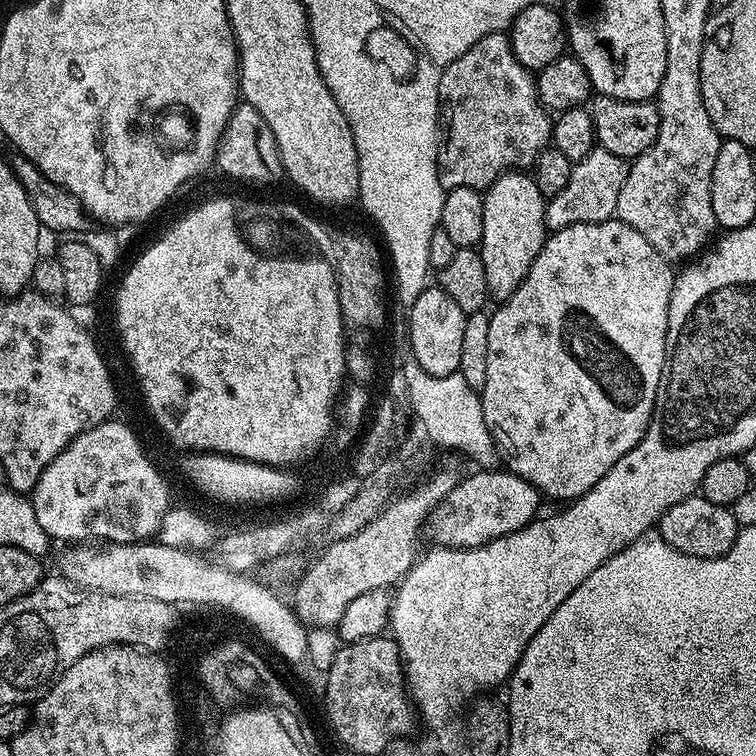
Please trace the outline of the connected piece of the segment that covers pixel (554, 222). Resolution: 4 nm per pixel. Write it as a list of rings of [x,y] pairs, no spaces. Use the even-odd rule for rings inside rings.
[[[596,146],[581,160],[572,165],[570,182],[558,194],[547,201],[544,210],[544,222],[549,229],[565,228],[571,224],[597,224],[603,220],[611,220],[616,216],[618,194],[622,194],[622,182],[626,182],[626,174],[630,167],[629,161],[618,154],[610,154],[610,150]]]

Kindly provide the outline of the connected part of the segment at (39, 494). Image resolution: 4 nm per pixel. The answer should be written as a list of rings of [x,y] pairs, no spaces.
[[[113,418],[103,424],[87,428],[62,449],[58,458],[42,470],[36,487],[30,493],[30,501],[40,526],[53,540],[74,540],[70,542],[107,542],[111,544],[134,544],[151,541],[159,533],[162,521],[173,503],[168,493],[168,484],[154,461],[148,457],[140,440],[120,421]]]

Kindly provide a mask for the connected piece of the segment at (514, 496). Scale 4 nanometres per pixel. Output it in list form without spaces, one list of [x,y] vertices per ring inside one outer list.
[[[476,470],[473,476],[465,475],[450,494],[446,494],[444,501],[436,505],[426,532],[432,535],[431,543],[442,548],[477,548],[499,536],[509,536],[511,532],[528,527],[537,519],[540,500],[542,493],[511,470]]]

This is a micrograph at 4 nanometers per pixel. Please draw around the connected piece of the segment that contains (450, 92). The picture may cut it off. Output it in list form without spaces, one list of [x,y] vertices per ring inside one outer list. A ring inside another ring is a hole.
[[[503,31],[486,34],[466,54],[454,58],[442,74],[440,83],[440,123],[442,139],[438,162],[438,178],[445,190],[475,188],[487,190],[504,172],[528,170],[535,165],[538,154],[549,147],[553,117],[540,103],[533,73],[518,62],[512,53],[512,41]]]

